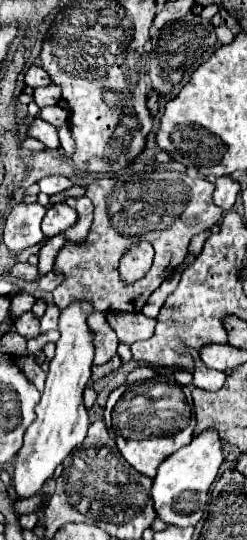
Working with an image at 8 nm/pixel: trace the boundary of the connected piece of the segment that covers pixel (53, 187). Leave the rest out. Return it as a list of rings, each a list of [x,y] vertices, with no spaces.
[[[50,175],[50,177],[44,177],[38,181],[40,193],[46,193],[46,195],[56,195],[56,193],[68,189],[70,185],[72,185],[72,181],[64,175]]]

